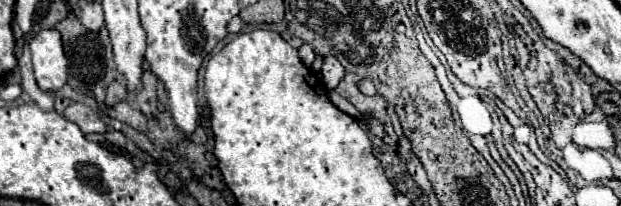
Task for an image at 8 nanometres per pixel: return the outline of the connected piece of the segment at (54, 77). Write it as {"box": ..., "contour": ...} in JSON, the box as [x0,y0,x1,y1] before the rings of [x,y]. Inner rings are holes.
{"box":[30,28,68,90],"contour":[[[56,28],[34,32],[30,40],[34,76],[42,90],[60,90],[68,80],[68,58],[62,48],[62,36]]]}

